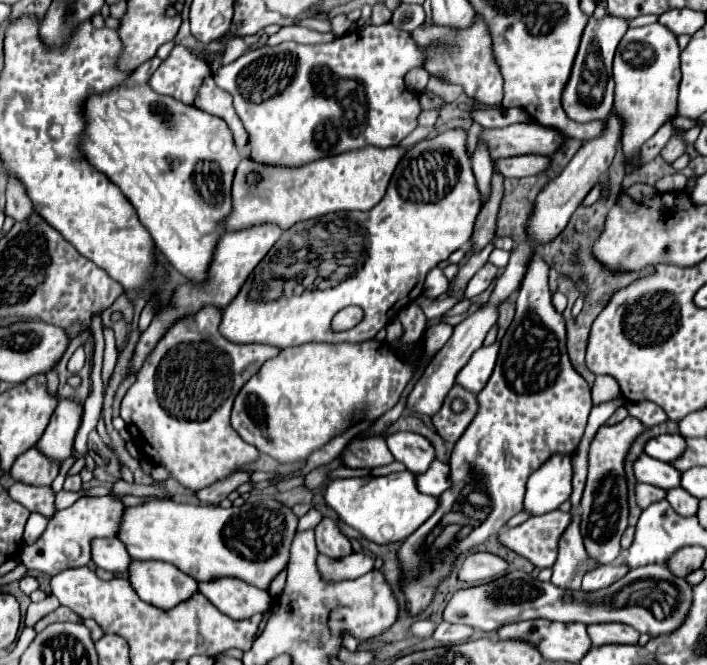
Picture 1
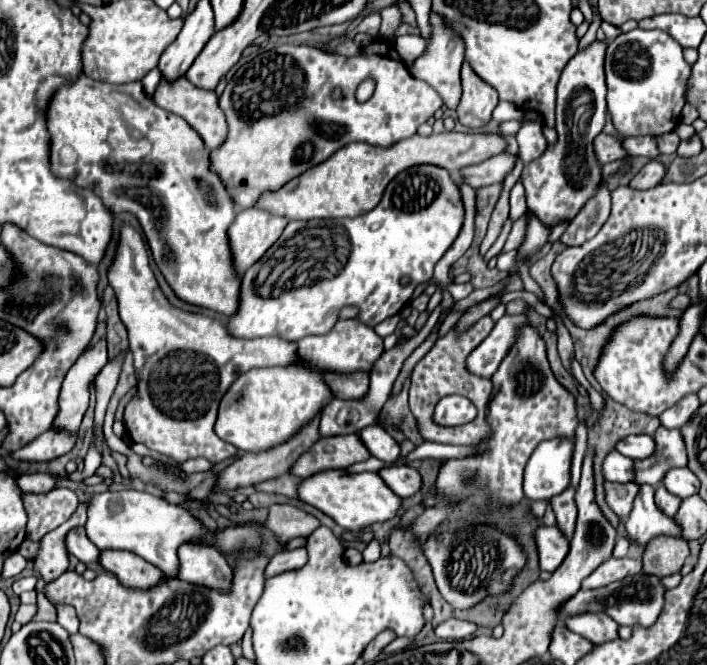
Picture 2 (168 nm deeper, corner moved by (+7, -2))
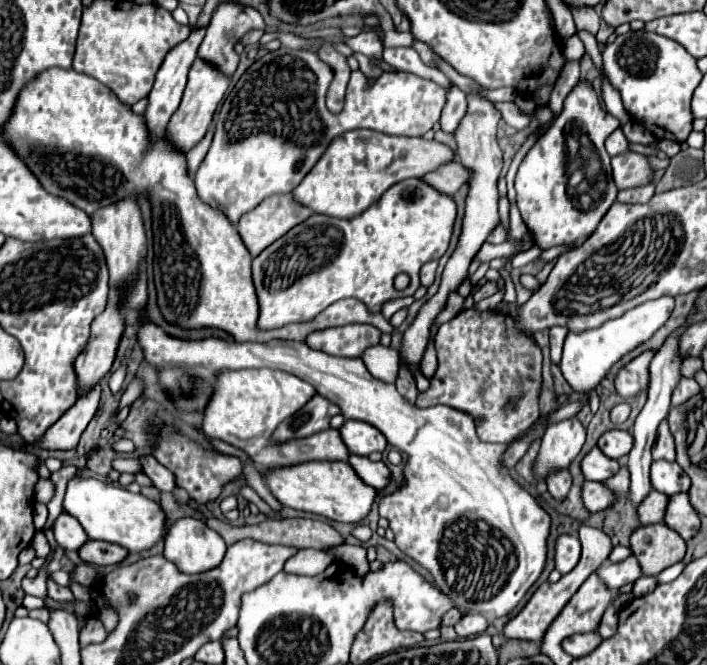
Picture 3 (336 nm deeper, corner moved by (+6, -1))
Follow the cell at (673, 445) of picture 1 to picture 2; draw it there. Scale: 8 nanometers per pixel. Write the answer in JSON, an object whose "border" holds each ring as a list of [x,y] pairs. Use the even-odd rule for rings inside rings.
{"border":[[[637,434],[637,436],[629,436],[629,438],[623,438],[621,442],[617,442],[615,450],[631,460],[643,460],[647,458],[649,454],[653,454],[653,448],[655,448],[655,442],[651,436],[645,436],[645,434]]]}

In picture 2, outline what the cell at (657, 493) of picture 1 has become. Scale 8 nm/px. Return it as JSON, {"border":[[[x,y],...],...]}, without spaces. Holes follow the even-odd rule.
{"border":[[[605,482],[605,502],[609,504],[609,508],[621,518],[625,520],[633,508],[633,498],[637,496],[639,486],[633,482],[627,484],[617,484],[617,482]]]}

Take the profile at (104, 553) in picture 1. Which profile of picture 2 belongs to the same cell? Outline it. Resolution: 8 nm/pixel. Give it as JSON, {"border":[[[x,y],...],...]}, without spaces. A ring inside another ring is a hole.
{"border":[[[85,528],[69,530],[69,534],[65,538],[65,546],[67,546],[69,554],[73,554],[75,558],[79,558],[85,564],[99,560],[101,550],[97,550],[97,546],[93,546],[93,542],[87,538]]]}

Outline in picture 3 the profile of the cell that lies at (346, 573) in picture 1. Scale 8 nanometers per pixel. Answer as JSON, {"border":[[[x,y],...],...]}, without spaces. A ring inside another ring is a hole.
{"border":[[[313,548],[300,549],[284,563],[284,571],[296,575],[318,575],[333,561],[334,558],[324,551]]]}

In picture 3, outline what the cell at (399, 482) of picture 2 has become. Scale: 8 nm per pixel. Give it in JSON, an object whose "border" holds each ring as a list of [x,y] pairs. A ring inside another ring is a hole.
{"border":[[[350,455],[348,461],[354,471],[362,477],[362,481],[366,481],[368,485],[376,487],[376,489],[384,489],[390,485],[392,477],[390,477],[390,469],[380,461],[380,463],[372,463],[368,457],[360,457],[360,455]]]}

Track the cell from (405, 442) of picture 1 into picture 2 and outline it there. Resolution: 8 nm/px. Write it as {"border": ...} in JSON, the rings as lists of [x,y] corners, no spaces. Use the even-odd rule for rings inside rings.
{"border":[[[373,424],[373,426],[361,428],[357,432],[357,436],[365,444],[365,448],[371,452],[371,456],[375,456],[375,458],[379,458],[379,460],[383,460],[387,464],[393,464],[397,460],[397,456],[399,456],[399,444],[381,426]]]}

